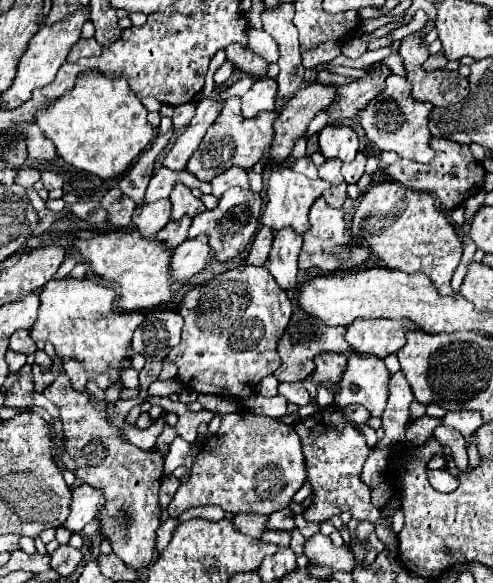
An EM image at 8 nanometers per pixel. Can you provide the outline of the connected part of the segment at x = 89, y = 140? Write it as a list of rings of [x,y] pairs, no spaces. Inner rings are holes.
[[[97,73],[81,75],[67,95],[57,99],[45,111],[39,111],[37,125],[55,143],[63,161],[101,179],[123,175],[155,137],[155,127],[147,121],[147,109],[135,93],[131,93],[127,81],[111,81]]]

